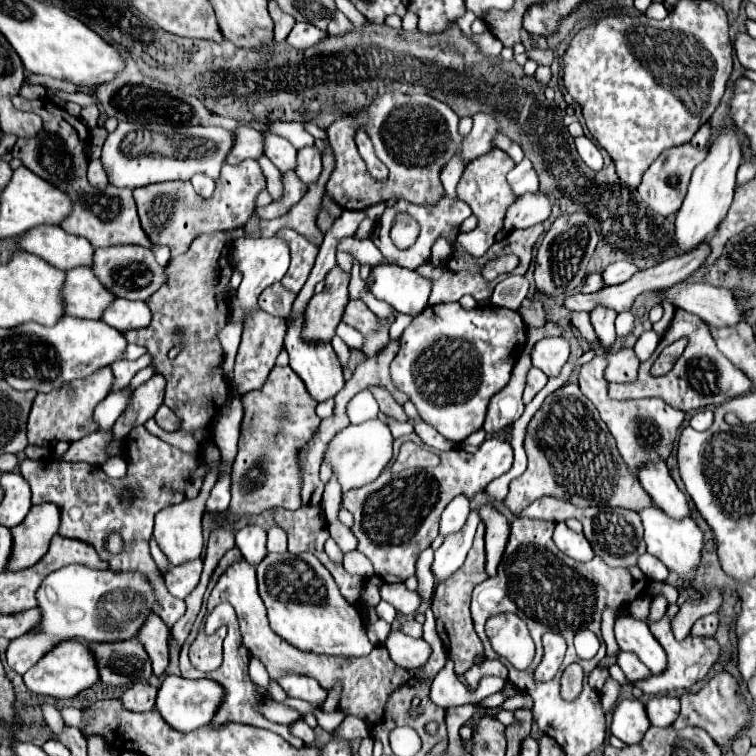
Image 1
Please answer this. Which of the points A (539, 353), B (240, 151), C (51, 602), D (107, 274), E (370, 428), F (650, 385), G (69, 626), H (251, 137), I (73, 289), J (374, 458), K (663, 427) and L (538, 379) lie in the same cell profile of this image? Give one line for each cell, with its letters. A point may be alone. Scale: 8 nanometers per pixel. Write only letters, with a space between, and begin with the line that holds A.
A
B H
C G
D
E J
F
I
K
L

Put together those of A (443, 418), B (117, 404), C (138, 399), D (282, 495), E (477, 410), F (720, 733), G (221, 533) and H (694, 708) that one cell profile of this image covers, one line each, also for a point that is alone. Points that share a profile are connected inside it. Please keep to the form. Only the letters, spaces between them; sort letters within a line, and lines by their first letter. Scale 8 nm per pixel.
A E
B
C
D G
F H

